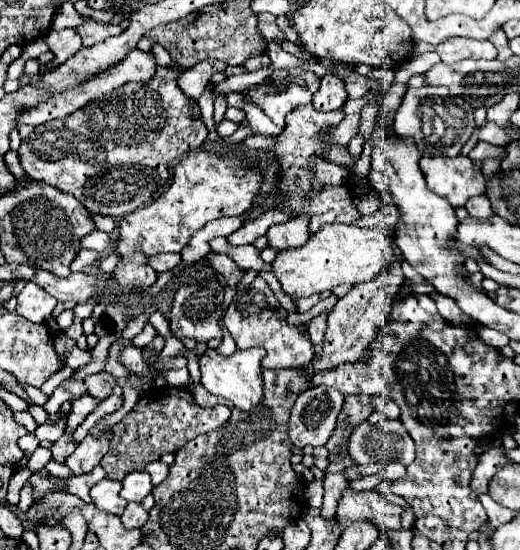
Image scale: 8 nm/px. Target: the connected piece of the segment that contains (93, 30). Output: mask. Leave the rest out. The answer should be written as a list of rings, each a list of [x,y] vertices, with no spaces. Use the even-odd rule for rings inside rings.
[[[88,18],[84,24],[76,26],[74,30],[80,34],[82,46],[92,46],[96,42],[102,42],[102,40],[122,32],[122,28],[118,24],[100,24],[100,22],[94,22],[92,18]]]

